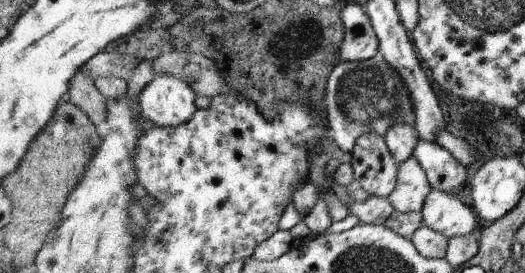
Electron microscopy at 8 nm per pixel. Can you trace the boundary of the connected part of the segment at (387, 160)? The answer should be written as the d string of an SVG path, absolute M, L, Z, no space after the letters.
M378 133L362 134L351 155L353 175L362 190L386 199L395 187L398 163L389 151L384 136Z

